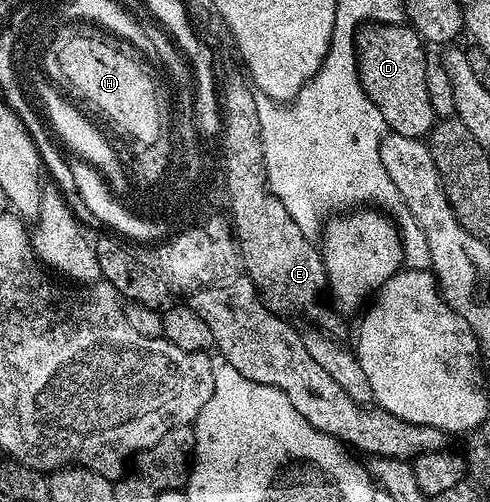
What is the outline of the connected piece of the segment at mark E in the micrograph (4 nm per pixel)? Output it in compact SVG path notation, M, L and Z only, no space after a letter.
M230 83L227 87L225 84L220 91L220 166L230 198L229 215L233 219L234 237L238 240L246 266L245 276L254 282L263 302L271 311L286 317L303 315L327 335L342 337L346 331L342 324L343 316L337 310L329 311L324 304L318 303L322 291L324 295L328 287L321 250L315 240L300 233L300 225L292 221L292 213L284 209L282 202L271 193L270 186L266 184L256 95L247 87L242 83Z

